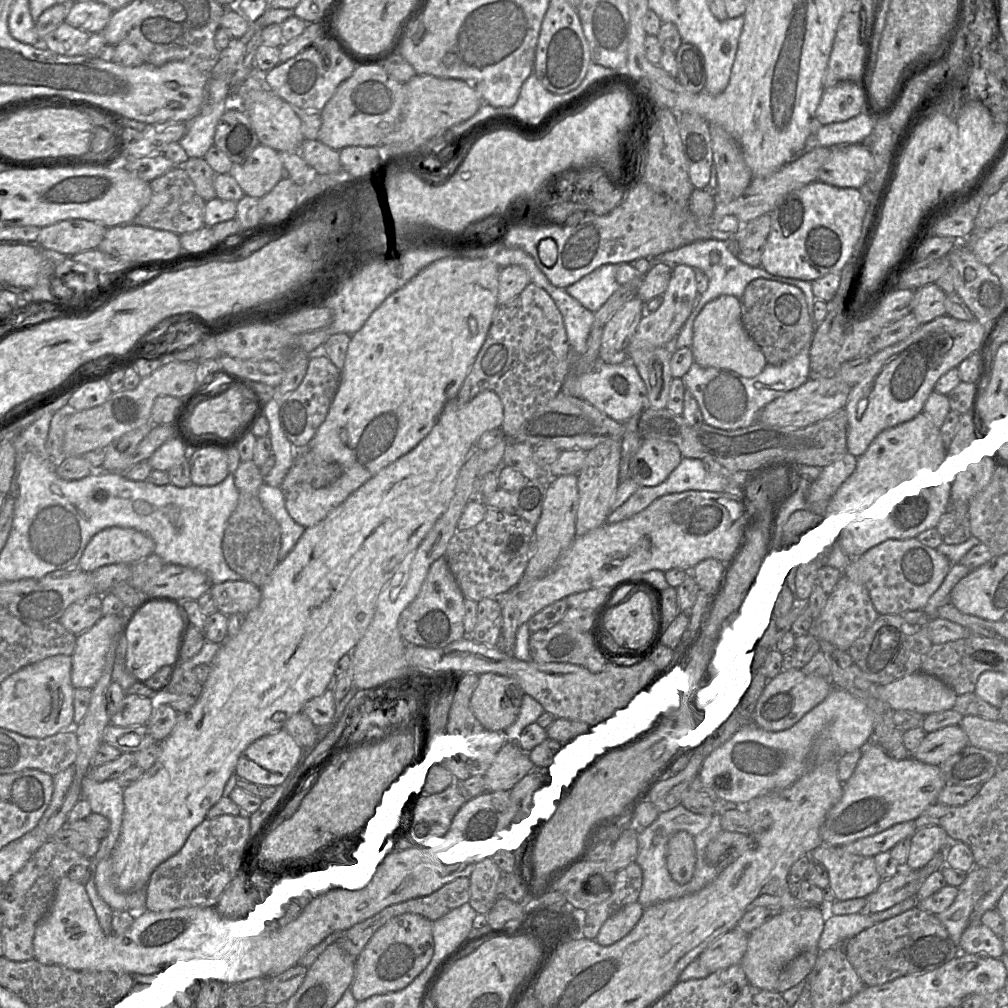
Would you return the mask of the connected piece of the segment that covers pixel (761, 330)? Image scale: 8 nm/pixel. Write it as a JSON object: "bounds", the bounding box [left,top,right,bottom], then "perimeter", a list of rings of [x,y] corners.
{"bounds":[739,278,816,366],"perimeter":[[[758,278],[747,284],[739,302],[742,324],[761,348],[768,364],[780,366],[800,353],[805,346],[811,345],[816,323],[799,288]]]}

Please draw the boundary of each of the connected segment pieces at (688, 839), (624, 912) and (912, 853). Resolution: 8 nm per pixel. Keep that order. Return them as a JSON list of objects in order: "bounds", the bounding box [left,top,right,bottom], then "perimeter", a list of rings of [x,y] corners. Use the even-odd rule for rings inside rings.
[{"bounds":[665,831,695,884],"perimeter":[[[678,831],[669,838],[665,863],[671,878],[678,884],[686,884],[691,880],[695,868],[692,835]]]},{"bounds":[595,901,644,946],"perimeter":[[[637,901],[623,906],[603,923],[595,941],[602,946],[619,941],[633,929],[643,911],[644,907]]]},{"bounds":[906,825,950,870],"perimeter":[[[929,825],[917,829],[911,836],[911,844],[906,869],[919,870],[924,867],[938,852],[947,849],[950,841],[944,828]]]}]

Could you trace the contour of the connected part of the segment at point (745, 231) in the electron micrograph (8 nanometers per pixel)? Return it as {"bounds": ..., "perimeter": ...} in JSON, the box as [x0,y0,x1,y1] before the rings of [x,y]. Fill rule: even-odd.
{"bounds":[725,214,770,267],"perimeter":[[[764,214],[748,222],[745,227],[725,240],[728,250],[738,260],[751,267],[760,266],[770,226],[769,214]]]}

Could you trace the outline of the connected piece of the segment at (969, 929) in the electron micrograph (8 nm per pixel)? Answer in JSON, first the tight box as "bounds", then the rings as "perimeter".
{"bounds":[958,923,1004,959],"perimeter":[[[982,923],[967,926],[961,935],[958,947],[961,953],[987,954],[997,959],[1004,954],[1002,937]]]}

